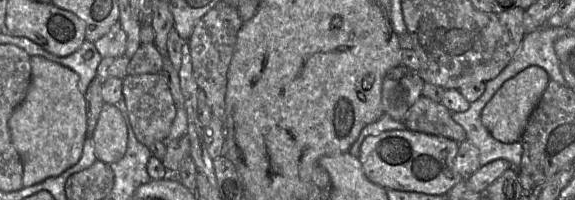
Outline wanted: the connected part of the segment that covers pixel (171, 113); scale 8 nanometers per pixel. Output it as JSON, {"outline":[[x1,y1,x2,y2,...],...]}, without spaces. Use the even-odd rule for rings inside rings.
{"outline":[[161,73,128,74,122,80,122,94,129,122,138,141,147,147,154,142,165,141,177,111,165,76]]}

